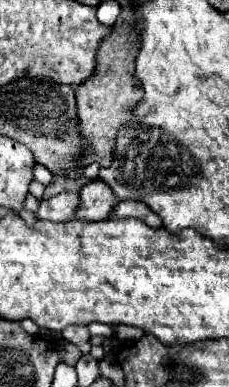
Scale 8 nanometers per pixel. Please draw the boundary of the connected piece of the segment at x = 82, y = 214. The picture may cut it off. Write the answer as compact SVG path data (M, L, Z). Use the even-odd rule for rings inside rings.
M89 181L79 189L79 207L75 211L75 217L85 221L109 219L109 213L115 203L117 197L103 181Z

